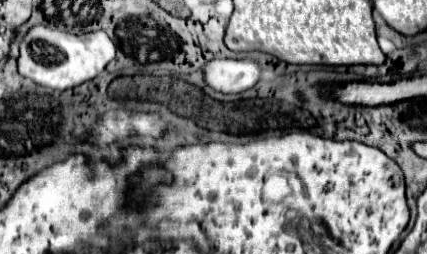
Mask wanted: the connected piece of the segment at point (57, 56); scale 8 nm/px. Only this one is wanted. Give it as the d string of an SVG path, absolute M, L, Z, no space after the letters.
M33 26L19 44L21 54L17 60L19 74L33 80L39 86L53 90L75 88L87 80L93 80L105 70L105 66L115 58L115 44L105 32L87 32L87 34L69 34L59 28Z

